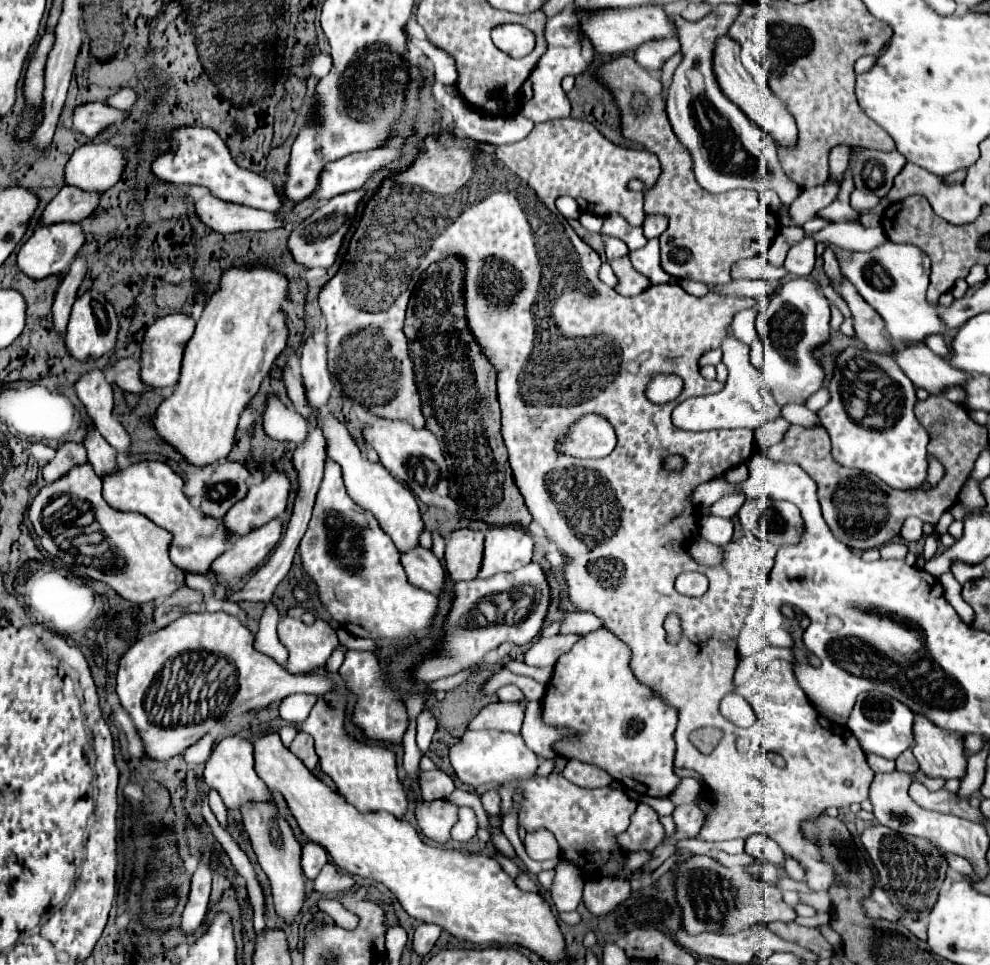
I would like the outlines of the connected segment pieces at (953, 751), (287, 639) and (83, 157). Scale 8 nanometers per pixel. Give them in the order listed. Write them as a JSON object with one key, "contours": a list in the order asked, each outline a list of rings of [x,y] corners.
{"contours":[[[[915,717],[913,723],[915,747],[913,755],[919,763],[919,771],[925,777],[939,779],[961,779],[965,777],[965,761],[963,755],[963,735],[961,733],[945,733],[925,717]]],[[[293,617],[279,619],[279,641],[289,651],[289,673],[303,675],[321,669],[331,653],[339,647],[335,629],[325,621],[305,625]]],[[[87,143],[71,155],[65,167],[65,181],[67,185],[77,185],[87,191],[107,191],[119,183],[125,167],[125,147],[113,143]]]]}

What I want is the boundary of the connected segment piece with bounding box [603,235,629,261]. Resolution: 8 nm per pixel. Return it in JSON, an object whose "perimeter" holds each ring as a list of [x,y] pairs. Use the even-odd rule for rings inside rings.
{"perimeter":[[[605,237],[605,251],[607,251],[607,259],[617,259],[617,257],[625,257],[629,253],[629,249],[625,247],[625,243],[621,243],[619,239],[613,239],[613,237]]]}

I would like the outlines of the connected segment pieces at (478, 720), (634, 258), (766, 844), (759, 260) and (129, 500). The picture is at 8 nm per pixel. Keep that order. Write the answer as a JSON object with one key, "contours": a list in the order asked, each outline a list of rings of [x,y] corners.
{"contours":[[[[491,703],[479,711],[479,715],[471,721],[469,729],[497,729],[519,733],[523,723],[523,709],[511,703]]],[[[651,239],[645,247],[637,249],[637,251],[631,251],[629,253],[629,259],[631,259],[631,265],[643,273],[653,285],[659,285],[659,283],[671,283],[675,281],[673,277],[669,277],[661,265],[659,265],[659,241],[657,239]]],[[[751,835],[745,839],[745,853],[753,855],[757,861],[767,861],[775,867],[783,865],[785,863],[785,855],[781,851],[781,847],[771,841],[769,837],[765,835]]],[[[751,257],[751,259],[743,259],[739,261],[733,269],[731,269],[731,277],[733,279],[757,279],[757,277],[767,277],[767,279],[775,279],[775,267],[769,265],[769,261],[765,257]]],[[[159,461],[135,463],[119,473],[103,477],[103,497],[109,505],[119,511],[137,511],[149,517],[155,525],[175,535],[171,543],[171,561],[187,571],[209,577],[211,563],[231,545],[231,535],[221,519],[199,513],[183,493],[183,477],[177,475],[169,465]]]]}

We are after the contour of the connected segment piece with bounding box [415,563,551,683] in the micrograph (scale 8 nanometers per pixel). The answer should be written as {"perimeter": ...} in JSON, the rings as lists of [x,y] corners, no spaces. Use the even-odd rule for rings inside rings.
{"perimeter":[[[529,563],[513,573],[499,573],[489,579],[455,583],[455,601],[447,617],[443,647],[437,655],[431,655],[419,665],[415,679],[421,683],[429,683],[441,677],[455,675],[461,669],[481,663],[485,653],[497,649],[505,641],[515,645],[531,643],[537,635],[541,635],[549,605],[551,605],[551,587],[539,563]],[[483,601],[491,601],[497,607],[495,617],[485,619],[483,613],[477,615],[477,609],[483,605]]]}

